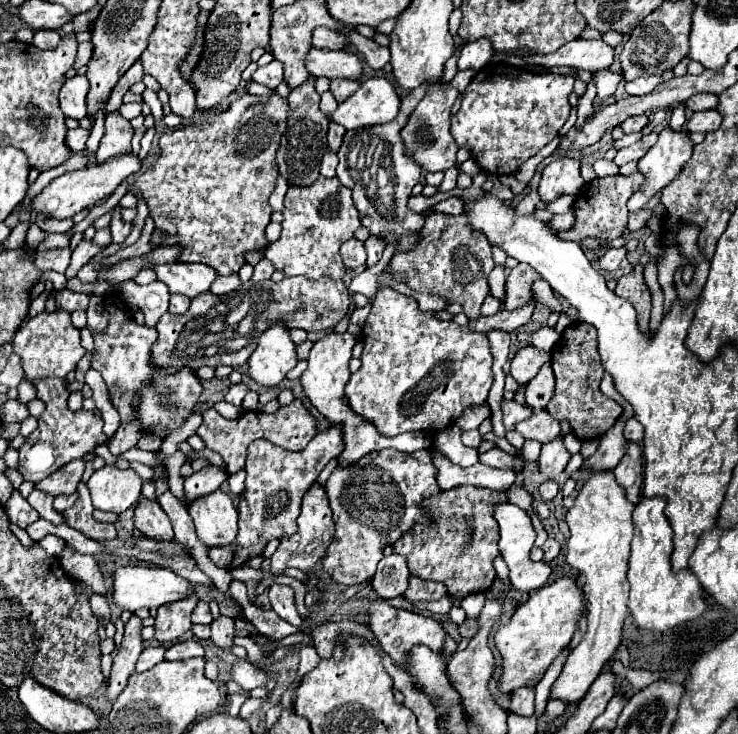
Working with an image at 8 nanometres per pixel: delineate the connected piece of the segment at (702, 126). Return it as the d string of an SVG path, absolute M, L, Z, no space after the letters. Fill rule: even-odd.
M710 109L710 111L698 111L698 113L694 113L694 115L690 117L690 121L686 123L686 129L688 129L690 133L694 133L694 131L710 133L710 131L718 129L720 121L722 121L722 117L720 117L720 113L718 113L716 109Z

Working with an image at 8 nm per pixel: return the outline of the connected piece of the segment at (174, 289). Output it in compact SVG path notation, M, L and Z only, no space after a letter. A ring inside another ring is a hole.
M174 263L156 267L158 281L164 281L170 293L182 293L194 299L200 293L210 291L210 285L216 281L214 269L202 263Z

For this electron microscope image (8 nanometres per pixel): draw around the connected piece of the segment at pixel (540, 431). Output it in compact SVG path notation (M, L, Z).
M544 409L534 411L534 417L528 421L522 421L516 425L516 431L524 437L524 439L536 439L540 443L552 441L554 437L562 435L560 423L556 419L552 419Z

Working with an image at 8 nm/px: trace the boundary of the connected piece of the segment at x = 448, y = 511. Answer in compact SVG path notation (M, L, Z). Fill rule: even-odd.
M460 485L450 491L444 491L436 497L430 497L422 503L422 507L432 517L432 525L414 525L408 533L404 533L394 543L394 553L404 555L408 561L408 569L412 575L428 579L428 581L440 581L448 587L448 593L454 597L466 597L472 593L484 593L490 589L496 571L494 571L494 557L498 555L498 523L494 519L494 505L506 501L506 493L474 487L474 485Z

